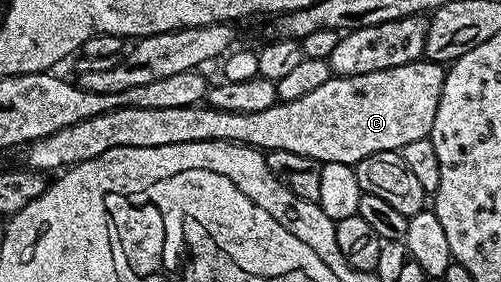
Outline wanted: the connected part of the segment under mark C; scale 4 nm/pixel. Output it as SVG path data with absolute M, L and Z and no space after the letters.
M420 58L405 66L393 66L389 70L377 70L373 74L361 74L358 78L335 76L329 82L325 82L325 86L312 90L310 94L293 100L280 100L279 103L269 106L269 110L261 110L257 114L217 110L206 103L158 110L149 110L145 106L118 108L105 114L97 114L97 118L89 118L85 122L73 122L73 126L65 126L65 130L57 130L57 134L49 134L40 140L31 141L26 145L24 152L27 153L24 154L22 163L33 171L51 174L56 170L69 169L89 158L97 158L105 154L105 150L121 146L148 148L177 146L185 142L224 140L230 144L245 144L248 148L267 152L291 151L293 154L315 159L322 165L329 162L345 162L354 166L378 152L399 152L409 142L430 137L433 118L437 118L437 106L441 102L444 75L444 65Z

